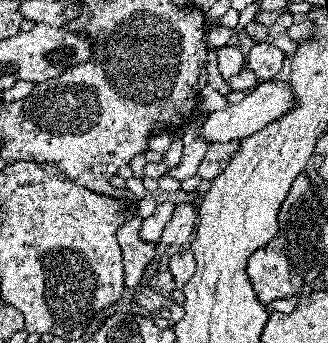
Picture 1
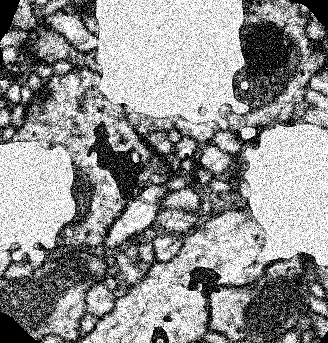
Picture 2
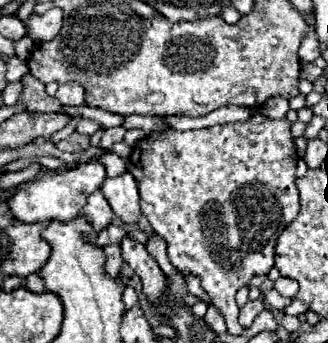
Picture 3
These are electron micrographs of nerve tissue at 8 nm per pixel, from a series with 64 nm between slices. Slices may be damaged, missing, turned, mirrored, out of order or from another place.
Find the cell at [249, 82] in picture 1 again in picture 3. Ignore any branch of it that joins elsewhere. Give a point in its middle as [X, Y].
[8, 25]

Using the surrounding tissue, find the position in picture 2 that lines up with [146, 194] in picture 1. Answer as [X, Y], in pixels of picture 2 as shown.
[178, 171]

